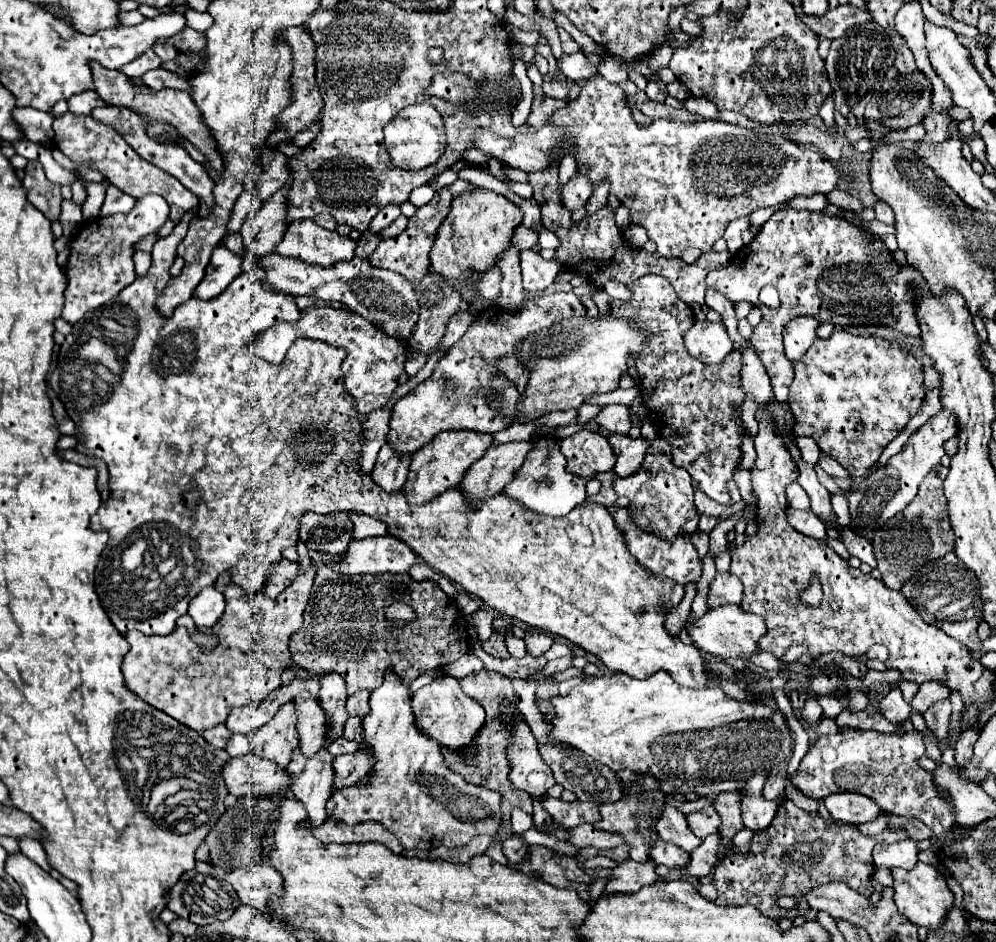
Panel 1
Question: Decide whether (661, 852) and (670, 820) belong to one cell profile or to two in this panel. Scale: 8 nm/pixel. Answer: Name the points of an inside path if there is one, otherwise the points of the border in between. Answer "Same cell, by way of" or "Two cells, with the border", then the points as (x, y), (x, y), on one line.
Two cells, with the border (659, 839), (665, 840), (666, 842), (671, 842), (672, 844), (679, 846), (682, 850), (685, 850), (686, 852), (690, 853)

